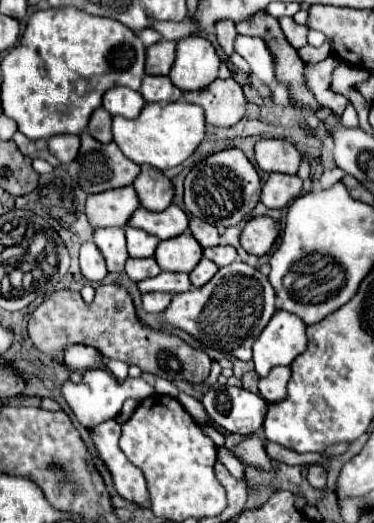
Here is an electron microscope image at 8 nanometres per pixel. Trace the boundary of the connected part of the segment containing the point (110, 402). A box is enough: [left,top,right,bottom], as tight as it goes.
[62,369,154,429]

